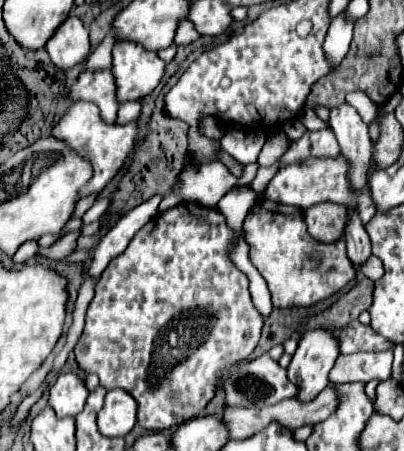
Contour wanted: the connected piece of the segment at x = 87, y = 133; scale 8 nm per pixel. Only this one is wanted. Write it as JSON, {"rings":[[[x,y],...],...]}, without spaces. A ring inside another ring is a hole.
{"rings":[[[76,101],[68,109],[68,113],[52,129],[52,135],[70,141],[70,147],[74,147],[82,157],[88,157],[92,167],[94,167],[94,177],[82,189],[82,197],[102,191],[114,179],[114,175],[124,167],[126,159],[134,153],[134,147],[138,143],[138,131],[140,131],[138,121],[130,121],[126,125],[104,123],[104,119],[100,117],[100,109],[94,103],[88,103],[88,101]]]}

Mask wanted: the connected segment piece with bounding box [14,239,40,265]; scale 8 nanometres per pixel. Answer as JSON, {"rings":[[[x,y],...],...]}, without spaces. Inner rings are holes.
{"rings":[[[30,239],[30,241],[22,243],[22,247],[14,253],[14,263],[18,263],[18,265],[26,263],[38,249],[40,249],[40,247],[38,247],[38,239]]]}

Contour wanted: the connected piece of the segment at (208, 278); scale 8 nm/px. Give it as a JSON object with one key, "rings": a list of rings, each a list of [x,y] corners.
{"rings":[[[180,203],[166,213],[154,215],[152,221],[148,221],[134,235],[134,239],[130,241],[126,251],[108,263],[108,267],[104,269],[104,273],[96,285],[96,295],[88,307],[88,313],[86,313],[84,331],[82,331],[82,335],[74,347],[76,361],[78,361],[80,369],[84,369],[84,373],[98,375],[102,387],[106,387],[106,389],[122,387],[124,391],[128,391],[138,403],[138,425],[148,429],[148,431],[172,429],[176,425],[182,425],[182,423],[194,419],[214,399],[222,377],[226,377],[234,365],[246,361],[250,357],[250,353],[254,351],[254,347],[258,345],[260,329],[264,323],[262,323],[260,313],[252,305],[252,297],[248,291],[248,277],[230,259],[230,247],[233,244],[233,238],[234,231],[228,227],[228,223],[220,211],[208,209],[208,207],[198,205],[198,203]]]}

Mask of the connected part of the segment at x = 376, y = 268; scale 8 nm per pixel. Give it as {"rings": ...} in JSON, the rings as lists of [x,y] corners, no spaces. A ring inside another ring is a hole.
{"rings":[[[370,257],[366,261],[366,265],[362,267],[362,275],[372,279],[372,281],[378,281],[384,275],[383,264],[378,261],[378,257]]]}

